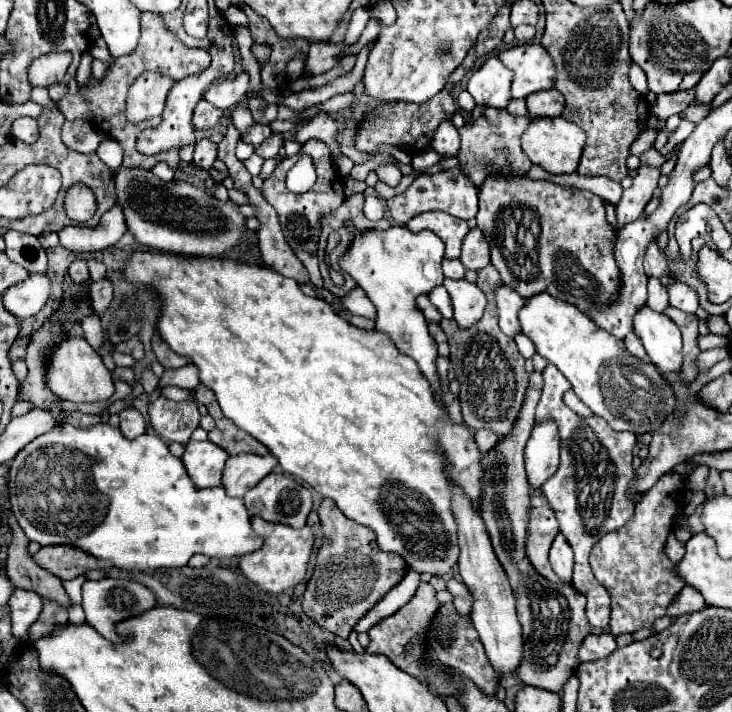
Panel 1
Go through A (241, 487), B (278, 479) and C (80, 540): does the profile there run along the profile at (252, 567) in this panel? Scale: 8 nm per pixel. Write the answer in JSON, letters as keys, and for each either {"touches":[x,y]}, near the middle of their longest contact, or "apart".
{"A":"apart","B":{"touches":[278,522]},"C":{"touches":[257,535]}}

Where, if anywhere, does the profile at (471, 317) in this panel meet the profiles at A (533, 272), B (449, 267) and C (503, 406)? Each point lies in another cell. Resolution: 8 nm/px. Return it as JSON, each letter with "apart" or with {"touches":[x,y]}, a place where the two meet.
{"A":"apart","B":{"touches":[453,278]},"C":{"touches":[481,314]}}

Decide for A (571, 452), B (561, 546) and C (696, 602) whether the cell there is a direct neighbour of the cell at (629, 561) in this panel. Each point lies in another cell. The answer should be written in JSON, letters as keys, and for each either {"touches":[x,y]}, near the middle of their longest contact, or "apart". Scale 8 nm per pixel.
{"A":{"touches":[590,563]},"B":"apart","C":{"touches":[672,599]}}

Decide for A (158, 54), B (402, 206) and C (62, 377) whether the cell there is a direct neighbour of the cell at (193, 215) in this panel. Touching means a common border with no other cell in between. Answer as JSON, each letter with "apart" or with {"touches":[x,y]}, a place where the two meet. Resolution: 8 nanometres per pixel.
{"A":{"touches":[136,165]},"B":"apart","C":"apart"}

